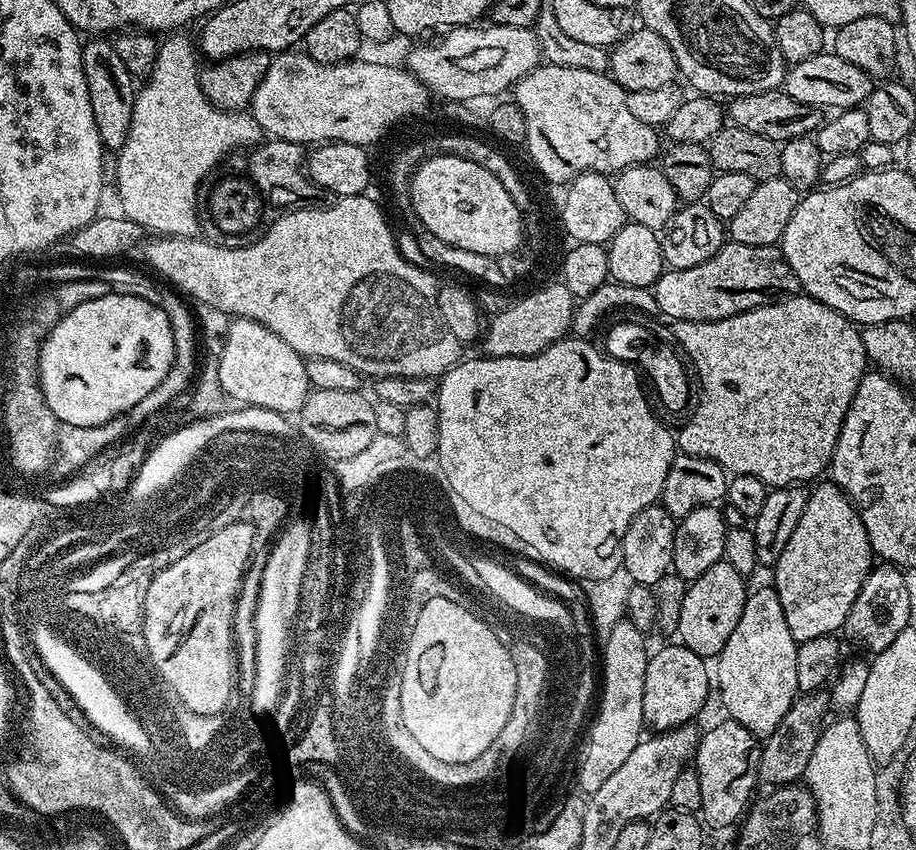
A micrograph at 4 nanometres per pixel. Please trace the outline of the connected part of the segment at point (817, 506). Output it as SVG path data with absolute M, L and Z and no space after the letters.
M831 482L819 484L815 485L816 489L813 487L809 491L806 510L802 510L802 518L798 518L798 526L794 526L794 534L790 534L786 550L782 550L774 565L774 587L782 602L782 610L786 613L786 626L790 626L790 634L794 634L798 642L839 633L862 584L874 567L870 538L866 534L866 526L862 526L862 518L855 504L838 485Z

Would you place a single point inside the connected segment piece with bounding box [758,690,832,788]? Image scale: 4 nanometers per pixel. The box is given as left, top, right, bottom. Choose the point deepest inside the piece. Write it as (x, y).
(784, 755)

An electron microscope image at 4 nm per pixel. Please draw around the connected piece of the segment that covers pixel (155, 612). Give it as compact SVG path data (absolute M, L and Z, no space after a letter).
M243 522L225 526L224 530L218 531L218 534L211 535L210 538L206 539L206 542L202 542L200 546L195 546L190 554L187 554L184 558L178 558L178 562L174 562L170 566L160 569L160 572L153 578L150 582L150 586L146 590L142 631L147 654L151 660L154 672L162 677L168 677L170 685L175 685L176 688L179 688L179 692L181 696L184 696L184 700L199 712L212 712L213 714L223 712L225 701L231 697L232 689L236 684L236 653L234 651L234 641L232 639L232 616L236 613L236 597L240 595L240 584L245 578L246 569L250 563L248 547L251 546L254 536L252 529L254 528L251 523Z

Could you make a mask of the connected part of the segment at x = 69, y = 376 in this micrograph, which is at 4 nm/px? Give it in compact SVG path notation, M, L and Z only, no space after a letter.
M113 290L109 291L107 296L94 298L94 302L82 302L82 306L74 306L74 310L70 310L70 314L66 314L61 320L57 320L51 325L51 331L40 348L40 388L47 408L60 424L69 424L75 428L96 428L100 424L110 422L116 416L129 412L138 402L142 402L142 398L146 398L146 394L150 394L150 390L154 390L154 386L158 386L158 382L162 382L162 378L166 378L166 374L174 362L175 345L172 327L163 307L159 304L152 304L136 296L120 295Z

